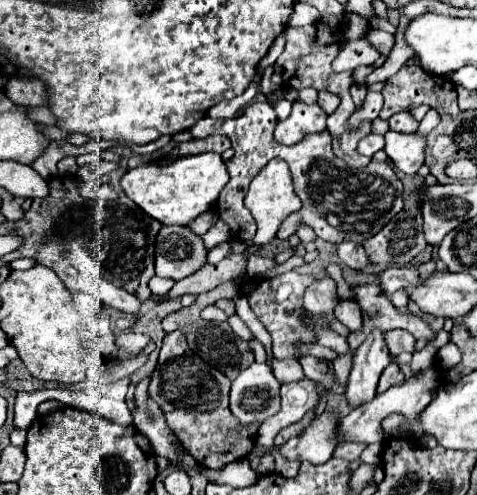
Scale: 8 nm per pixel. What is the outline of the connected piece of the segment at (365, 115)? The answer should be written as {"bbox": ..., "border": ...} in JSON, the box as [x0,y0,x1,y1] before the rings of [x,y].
{"bbox":[348,93,382,128],"border":[[[368,93],[362,107],[354,109],[354,115],[350,115],[348,125],[350,128],[356,128],[363,121],[373,121],[378,117],[378,111],[382,109],[382,95],[380,93]]]}

